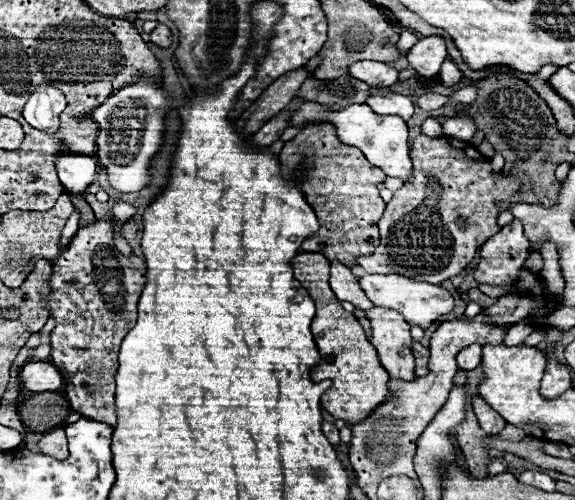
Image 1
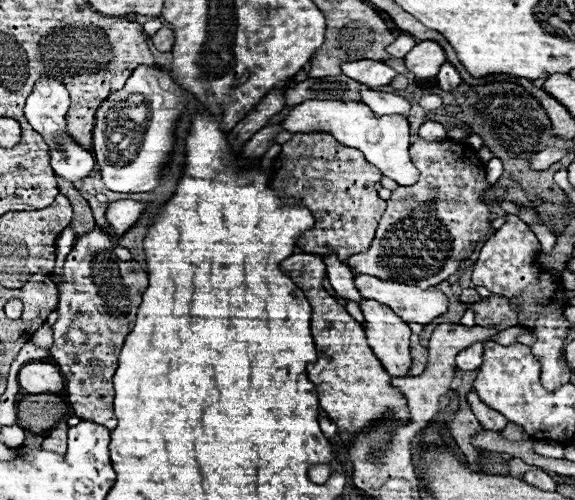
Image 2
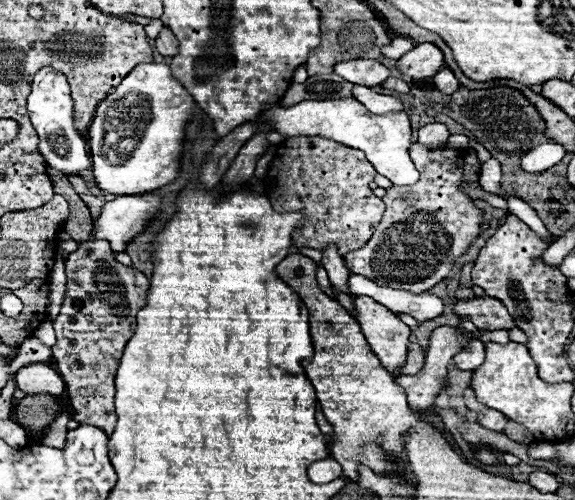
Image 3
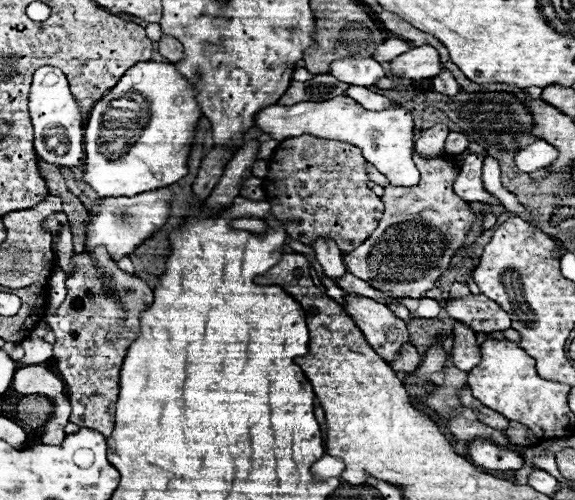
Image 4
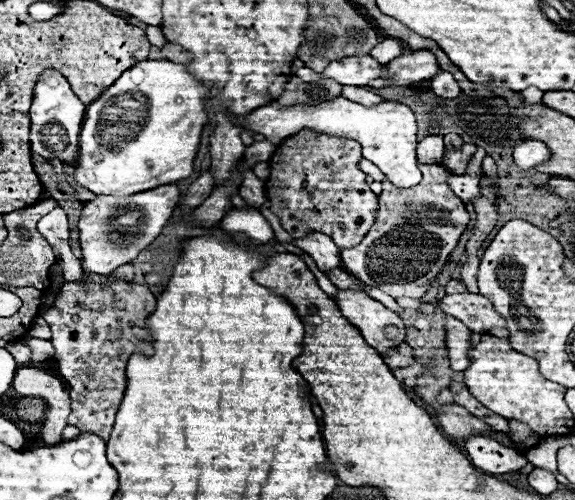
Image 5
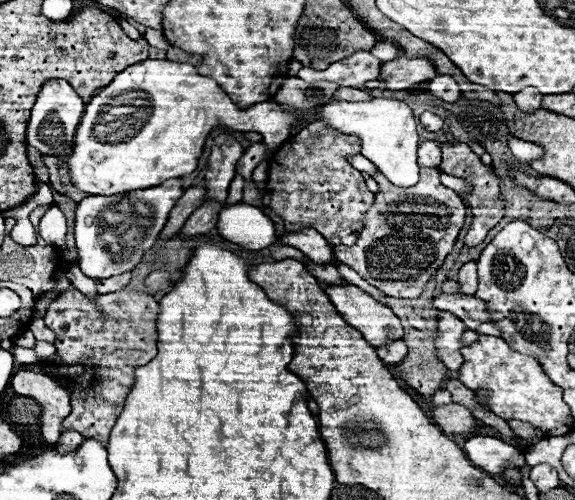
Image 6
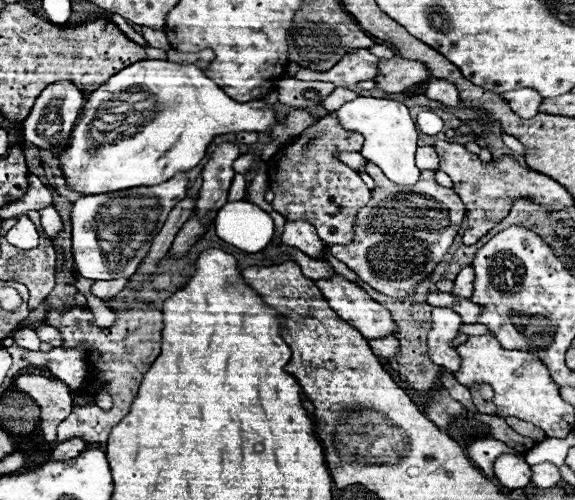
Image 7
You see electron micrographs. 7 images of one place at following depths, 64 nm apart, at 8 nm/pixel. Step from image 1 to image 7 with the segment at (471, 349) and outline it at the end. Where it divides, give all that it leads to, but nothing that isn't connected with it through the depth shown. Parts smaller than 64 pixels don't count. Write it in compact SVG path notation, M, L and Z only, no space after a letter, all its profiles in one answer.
M432 308L432 330L430 330L430 358L434 364L442 366L446 372L456 372L460 368L460 356L452 340L458 336L462 320L456 312L446 308Z

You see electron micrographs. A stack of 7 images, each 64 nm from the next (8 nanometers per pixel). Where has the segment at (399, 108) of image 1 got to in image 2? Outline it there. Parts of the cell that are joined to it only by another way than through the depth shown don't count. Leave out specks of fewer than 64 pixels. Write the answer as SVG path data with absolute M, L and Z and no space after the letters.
M362 86L362 102L372 108L374 114L378 116L390 116L390 114L410 114L410 102L398 94L388 94L388 92L376 92L366 86Z

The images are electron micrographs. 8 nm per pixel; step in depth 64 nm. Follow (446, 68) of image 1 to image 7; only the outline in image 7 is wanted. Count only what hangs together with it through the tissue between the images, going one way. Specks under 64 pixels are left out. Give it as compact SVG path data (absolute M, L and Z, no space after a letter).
M428 80L428 90L426 90L426 96L432 98L432 100L438 100L446 106L456 106L458 104L458 88L448 82L448 80Z

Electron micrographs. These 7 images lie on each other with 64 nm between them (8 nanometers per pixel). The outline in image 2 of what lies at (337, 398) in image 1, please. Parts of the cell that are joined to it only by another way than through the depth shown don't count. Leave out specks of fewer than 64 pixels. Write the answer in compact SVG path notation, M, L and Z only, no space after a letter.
M294 254L282 262L282 270L290 274L294 284L298 284L306 298L310 300L312 312L312 336L318 350L318 360L308 366L308 378L318 386L320 406L338 426L338 430L348 430L350 434L360 432L366 424L394 412L398 420L408 420L408 408L404 396L390 384L390 374L382 368L380 360L374 356L366 342L364 328L356 322L344 306L338 304L334 296L324 288L326 264L316 254Z

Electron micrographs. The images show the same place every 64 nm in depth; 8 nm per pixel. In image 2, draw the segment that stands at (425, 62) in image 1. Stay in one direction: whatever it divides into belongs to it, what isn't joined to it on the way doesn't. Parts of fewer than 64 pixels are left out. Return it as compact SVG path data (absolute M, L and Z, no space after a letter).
M422 40L404 56L404 60L408 72L416 78L434 78L438 68L446 62L446 54L438 42Z

